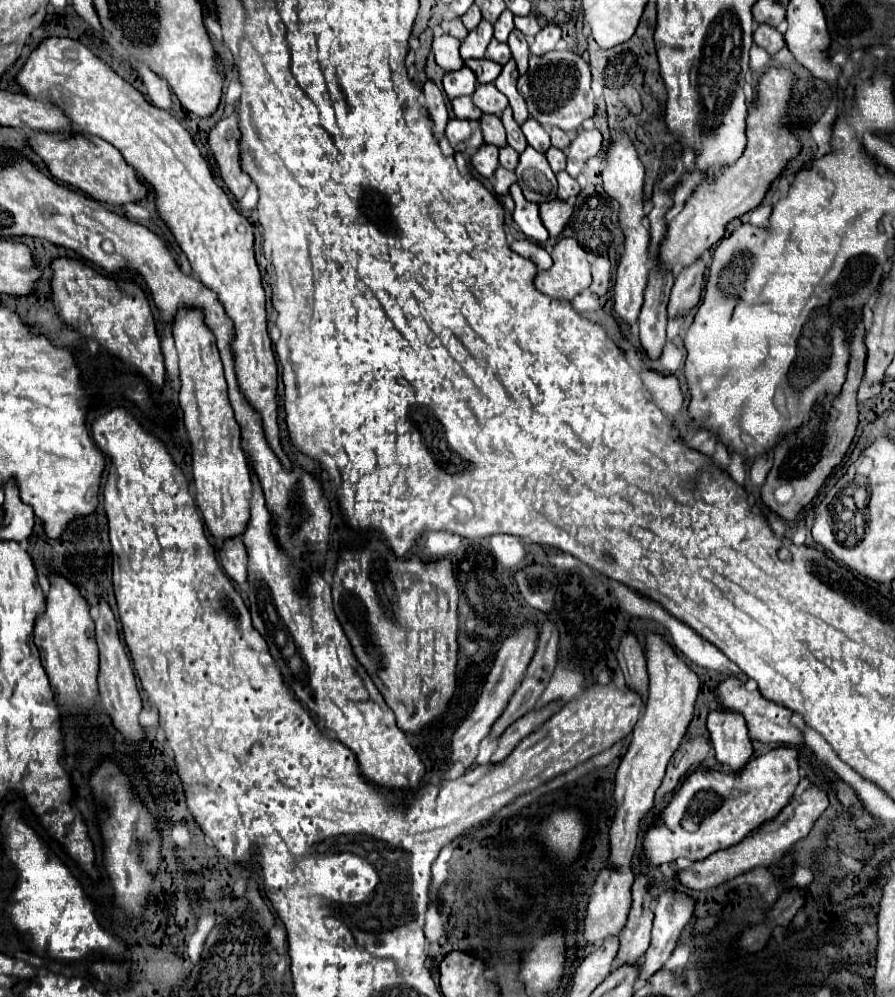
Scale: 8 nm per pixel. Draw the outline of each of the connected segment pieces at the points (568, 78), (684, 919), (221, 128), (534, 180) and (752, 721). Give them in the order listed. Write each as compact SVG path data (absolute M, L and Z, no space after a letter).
M553 50L541 56L533 54L529 58L527 74L519 76L517 88L527 102L529 114L545 128L557 126L565 132L571 132L577 130L583 124L583 120L595 114L589 64L569 50Z
M671 888L659 896L653 920L653 940L645 952L643 964L639 966L637 980L647 980L667 962L691 916L693 900L687 894Z
M233 112L229 118L221 120L209 134L209 146L215 154L215 162L219 166L223 182L229 186L229 190L235 194L235 198L241 198L251 184L251 178L241 168L241 150L239 150L241 130L239 130L239 116Z
M527 146L525 152L519 154L519 166L515 168L517 184L521 186L525 198L529 202L555 200L557 198L557 180L545 154Z
M727 678L725 682L721 682L717 688L717 696L719 696L717 702L721 706L743 714L751 740L759 740L763 744L777 742L777 744L785 744L785 746L793 746L793 748L803 748L803 732L791 724L793 714L789 712L789 708L781 708L779 704L765 700L757 690L753 690L753 692L747 690L745 682L741 682L739 678Z

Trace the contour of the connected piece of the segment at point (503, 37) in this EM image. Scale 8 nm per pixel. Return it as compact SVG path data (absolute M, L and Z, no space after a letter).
M505 10L493 26L495 26L495 38L497 38L499 42L507 42L507 36L509 36L511 30L515 28L515 26L513 26L513 14L511 14L509 10Z

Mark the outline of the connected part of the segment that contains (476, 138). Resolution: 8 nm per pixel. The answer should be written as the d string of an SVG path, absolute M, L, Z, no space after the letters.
M451 118L447 124L447 140L457 152L475 152L483 144L481 128L475 120Z

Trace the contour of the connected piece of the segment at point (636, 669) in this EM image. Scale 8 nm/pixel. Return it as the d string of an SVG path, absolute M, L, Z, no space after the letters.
M627 632L617 650L617 660L623 670L625 682L631 690L639 692L643 698L647 698L647 688L649 688L649 678L647 678L647 668L645 668L645 654L641 644L637 642L635 634Z

